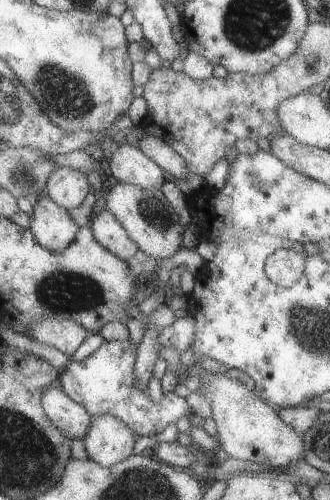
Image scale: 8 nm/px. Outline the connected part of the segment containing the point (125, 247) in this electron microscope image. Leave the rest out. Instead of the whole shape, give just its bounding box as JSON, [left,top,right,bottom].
[90,208,138,260]

